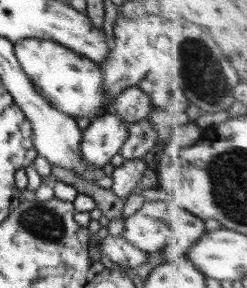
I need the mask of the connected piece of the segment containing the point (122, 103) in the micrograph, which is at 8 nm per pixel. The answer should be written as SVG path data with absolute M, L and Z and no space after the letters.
M138 86L125 87L119 91L111 112L126 124L146 119L153 109L147 95Z

